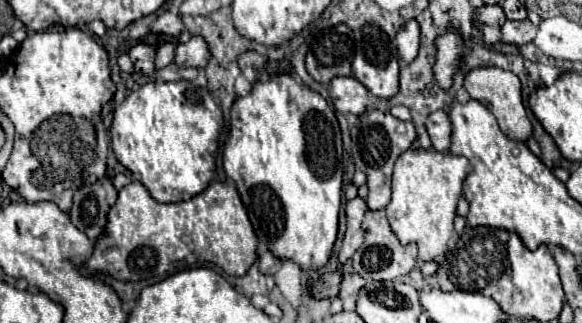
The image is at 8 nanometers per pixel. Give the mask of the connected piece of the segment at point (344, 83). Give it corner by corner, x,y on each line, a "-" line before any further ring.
338,76
330,82
330,98
338,112
360,116
368,108
370,92
356,78

